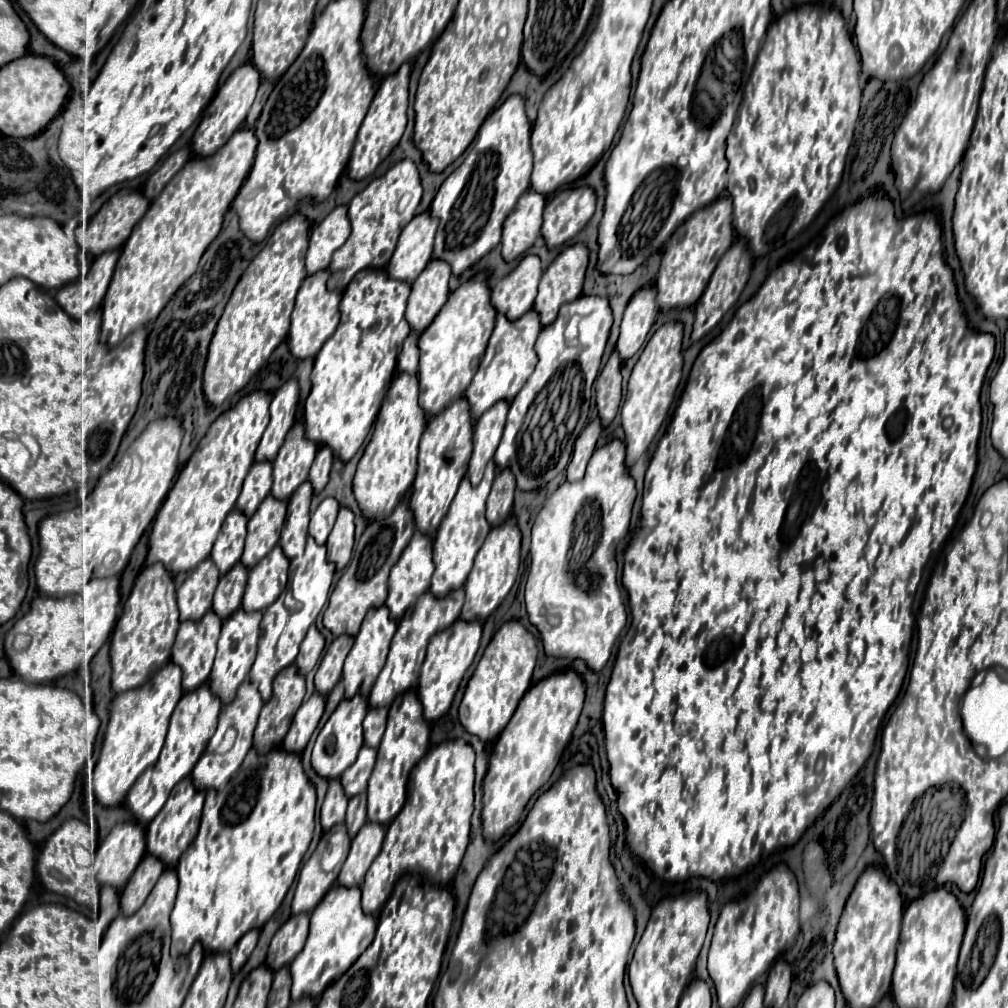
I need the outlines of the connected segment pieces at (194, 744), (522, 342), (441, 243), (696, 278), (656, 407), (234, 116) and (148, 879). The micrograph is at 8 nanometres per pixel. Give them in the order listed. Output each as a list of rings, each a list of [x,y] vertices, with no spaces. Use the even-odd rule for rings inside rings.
[[[204,682],[204,686],[200,686],[200,690],[196,690],[196,694],[184,694],[184,698],[180,698],[170,718],[164,750],[160,752],[160,762],[156,762],[156,766],[152,766],[144,774],[140,774],[140,782],[136,782],[136,786],[132,786],[132,790],[128,792],[128,798],[126,798],[126,806],[132,810],[134,818],[140,824],[146,826],[160,812],[170,790],[184,776],[188,776],[192,772],[194,764],[198,762],[210,736],[216,730],[220,706],[222,706],[222,702],[210,690],[208,682]]]
[[[534,308],[528,310],[528,314],[524,314],[524,318],[518,318],[516,322],[508,322],[508,318],[504,318],[504,314],[496,316],[496,326],[490,336],[484,358],[466,390],[466,400],[470,402],[472,418],[478,418],[496,400],[510,402],[520,392],[520,388],[524,386],[524,382],[528,380],[528,376],[532,374],[532,370],[536,366],[534,342],[536,342],[540,330],[542,330],[542,324],[540,324],[538,312]]]
[[[518,94],[508,96],[494,112],[488,114],[466,150],[464,162],[442,182],[436,198],[432,200],[430,214],[440,220],[434,258],[448,262],[454,276],[460,276],[500,242],[506,216],[520,194],[528,190],[532,172],[530,130],[532,124],[524,112],[524,98]]]
[[[718,198],[712,204],[696,210],[686,222],[682,222],[664,248],[662,264],[656,278],[658,306],[660,308],[694,306],[696,300],[702,296],[718,260],[722,258],[722,254],[728,250],[732,242],[734,242],[734,228],[732,228],[730,198]]]
[[[666,322],[660,326],[648,344],[644,346],[644,352],[640,354],[630,380],[628,380],[628,392],[626,400],[622,404],[622,428],[626,434],[626,464],[632,466],[650,446],[652,438],[656,436],[658,428],[662,426],[664,418],[668,416],[670,404],[674,400],[676,388],[680,384],[682,376],[682,322]]]
[[[246,62],[242,66],[238,66],[228,80],[220,86],[220,90],[216,92],[216,96],[212,98],[212,102],[204,108],[202,120],[194,132],[192,138],[192,148],[198,156],[210,156],[214,154],[218,148],[222,148],[226,144],[226,140],[232,136],[234,130],[238,130],[242,126],[242,122],[246,120],[246,114],[256,98],[256,90],[260,84],[260,72],[256,70],[256,66],[252,66],[252,62]]]
[[[152,854],[144,856],[144,862],[136,868],[136,874],[128,880],[128,886],[122,890],[122,912],[126,916],[134,914],[154,888],[156,880],[164,872],[164,864],[158,858],[152,858]]]

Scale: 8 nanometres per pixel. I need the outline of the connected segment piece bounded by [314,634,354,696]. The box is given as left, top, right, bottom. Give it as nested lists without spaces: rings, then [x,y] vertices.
[[[348,634],[334,638],[334,642],[328,646],[328,650],[326,650],[318,670],[316,670],[316,676],[314,676],[316,692],[326,696],[334,688],[334,684],[342,676],[342,664],[344,664],[346,654],[350,652],[352,644],[354,644],[354,638],[348,636]]]

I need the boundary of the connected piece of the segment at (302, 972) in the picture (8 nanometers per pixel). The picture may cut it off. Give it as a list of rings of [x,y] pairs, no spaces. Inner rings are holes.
[[[332,886],[320,900],[320,906],[310,912],[310,934],[304,950],[292,960],[292,1000],[302,996],[318,998],[326,986],[330,986],[340,974],[344,974],[352,962],[370,946],[376,932],[376,916],[364,914],[360,908],[360,888]]]

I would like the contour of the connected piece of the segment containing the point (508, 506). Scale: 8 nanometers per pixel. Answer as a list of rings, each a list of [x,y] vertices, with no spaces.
[[[504,468],[496,474],[488,502],[486,502],[486,518],[490,526],[498,526],[506,520],[506,516],[512,512],[512,502],[514,502],[514,488],[516,480],[514,474]]]

